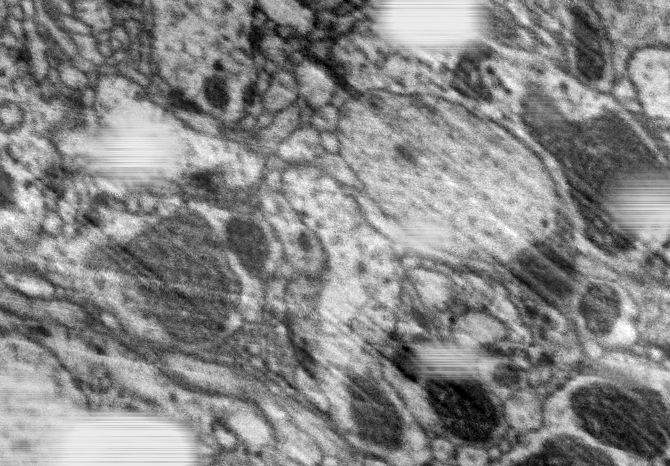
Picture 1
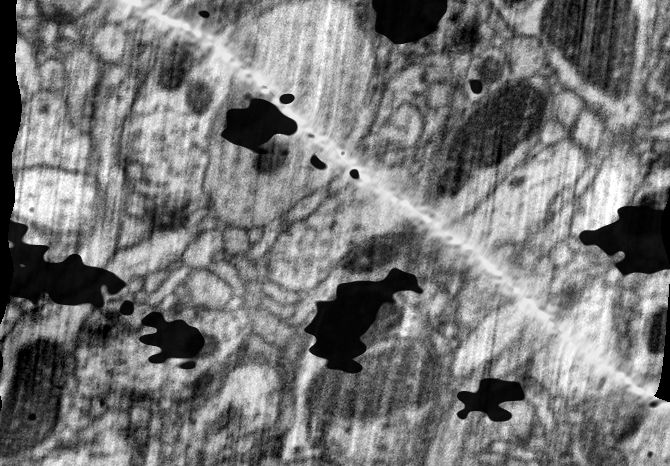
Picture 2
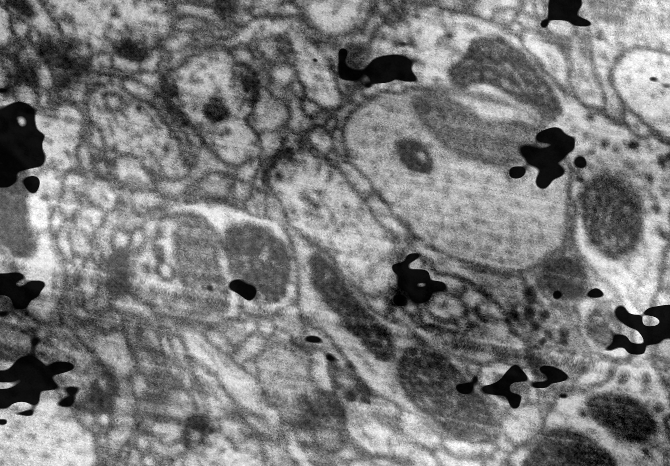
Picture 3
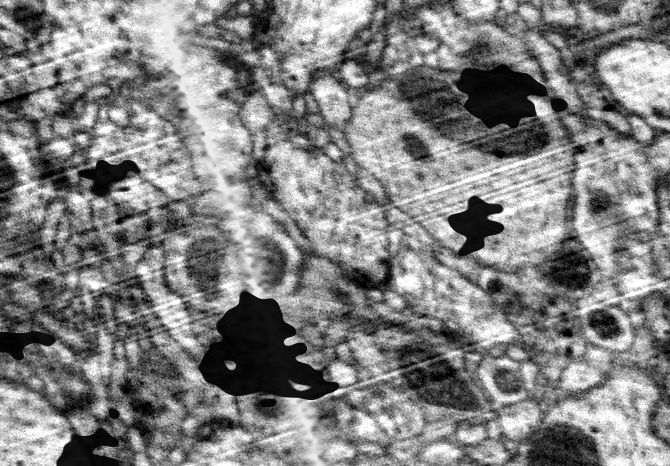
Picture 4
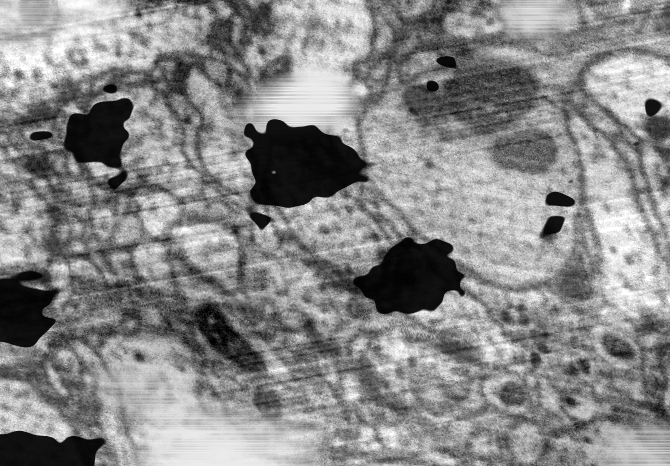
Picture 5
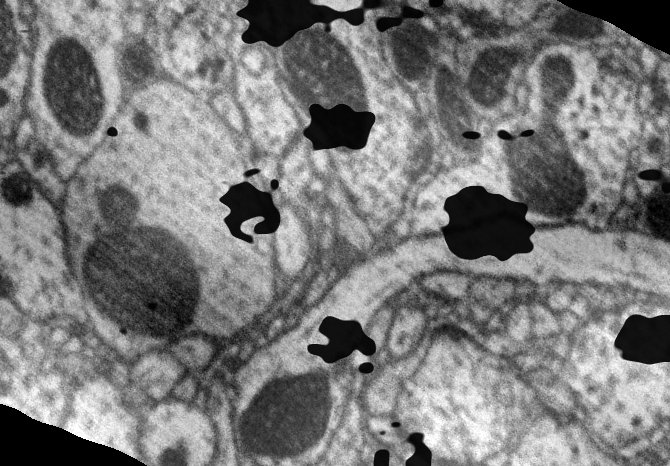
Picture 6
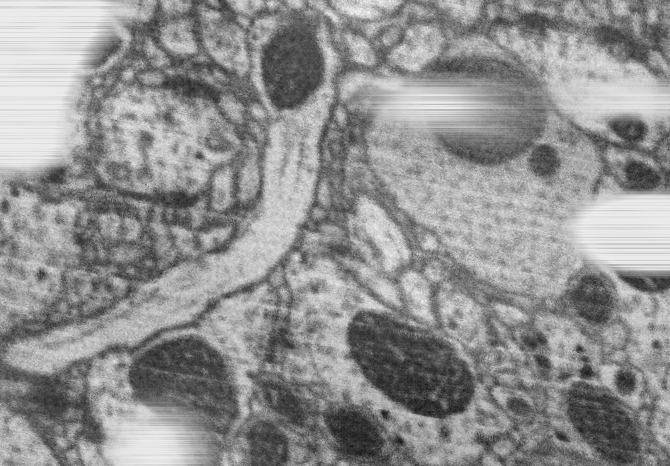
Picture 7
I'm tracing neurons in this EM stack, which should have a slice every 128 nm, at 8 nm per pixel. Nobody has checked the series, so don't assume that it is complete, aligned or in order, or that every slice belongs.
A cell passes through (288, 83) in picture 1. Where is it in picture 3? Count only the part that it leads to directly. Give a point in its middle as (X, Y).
(268, 115)

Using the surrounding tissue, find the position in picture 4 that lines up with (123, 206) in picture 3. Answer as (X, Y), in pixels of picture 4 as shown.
(126, 217)

